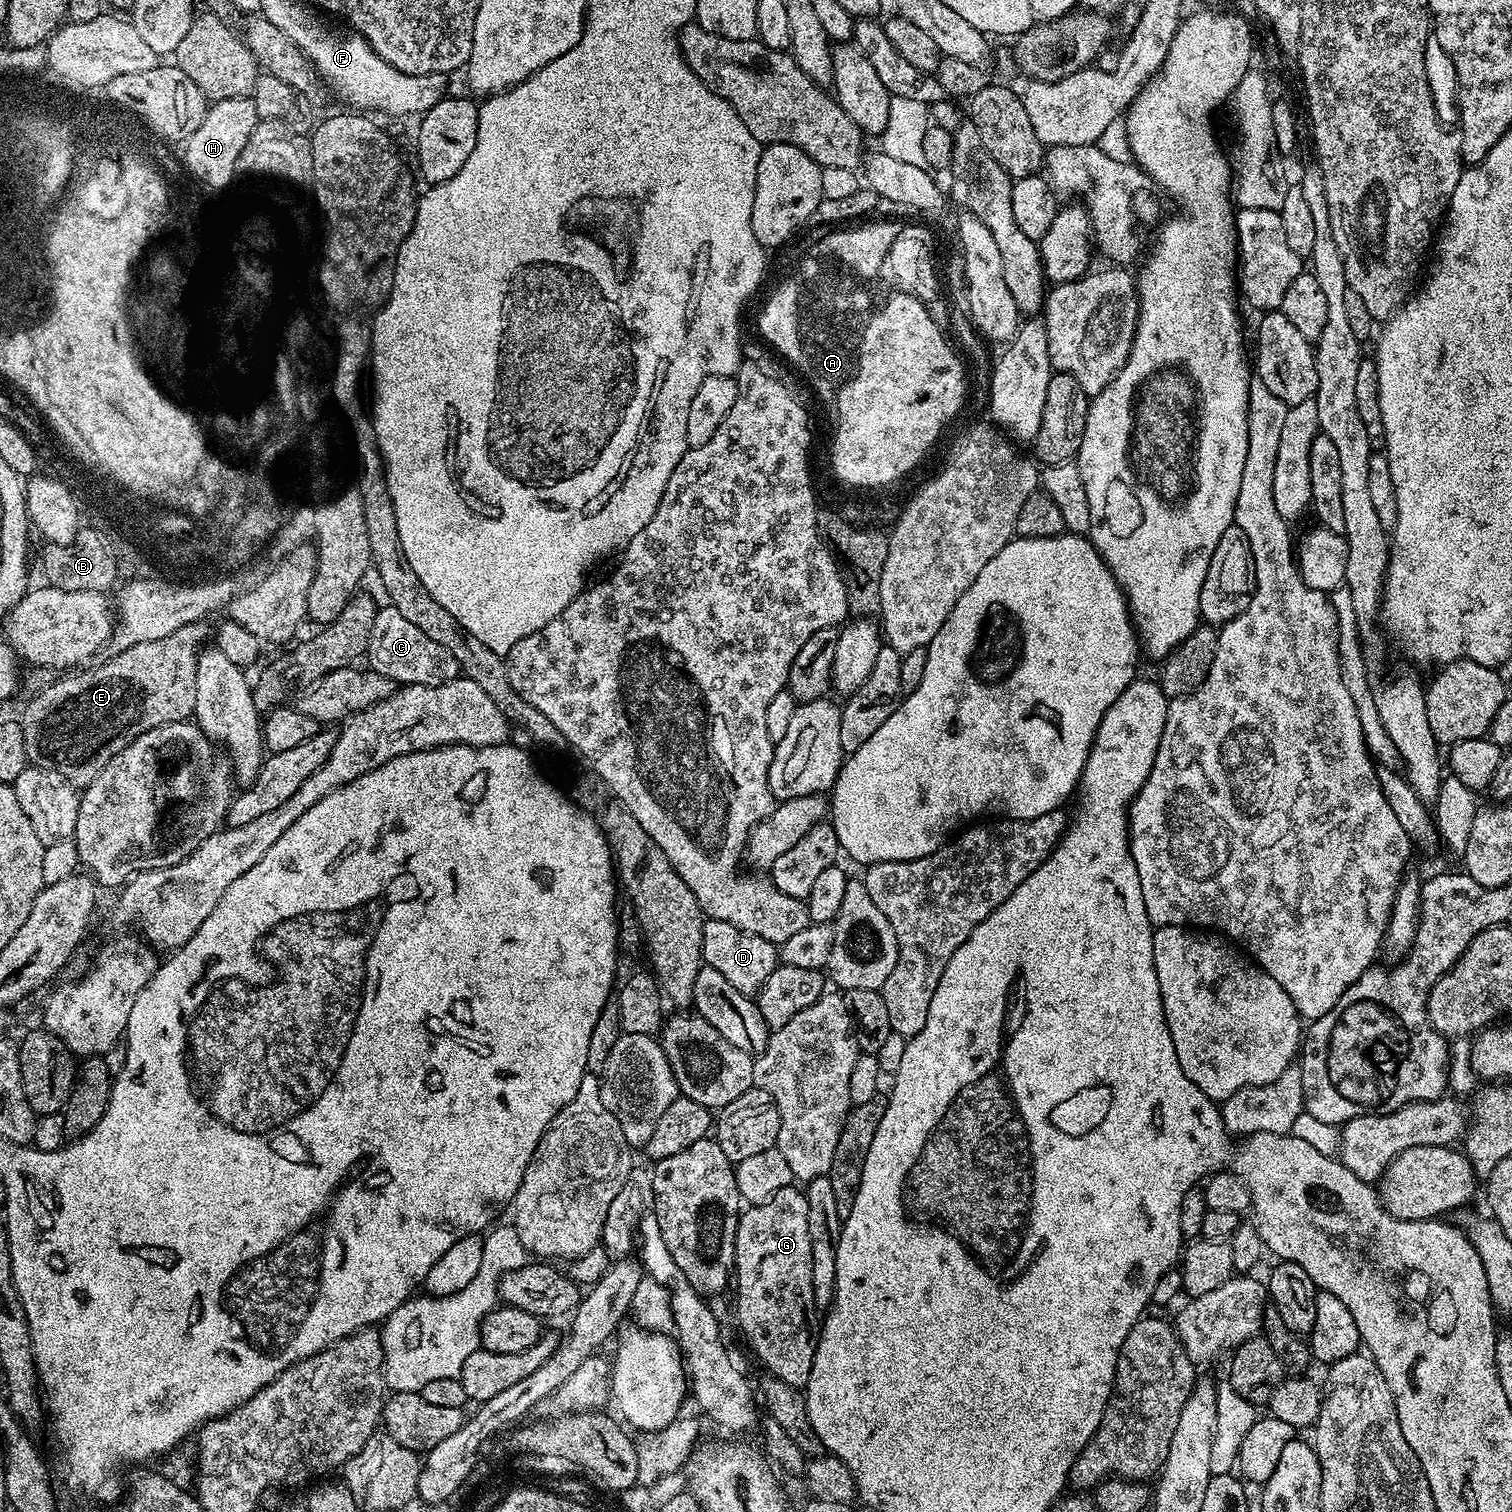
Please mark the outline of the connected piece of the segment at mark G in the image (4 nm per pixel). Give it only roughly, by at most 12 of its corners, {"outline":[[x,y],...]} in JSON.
{"outline":[[806,1198],[745,1207],[736,1320],[767,1375],[808,1385],[817,1329]]}

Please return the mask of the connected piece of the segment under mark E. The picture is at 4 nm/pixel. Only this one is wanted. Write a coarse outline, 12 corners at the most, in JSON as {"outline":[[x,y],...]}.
{"outline":[[204,622],[61,675],[18,720],[29,761],[87,786],[189,719]]}

